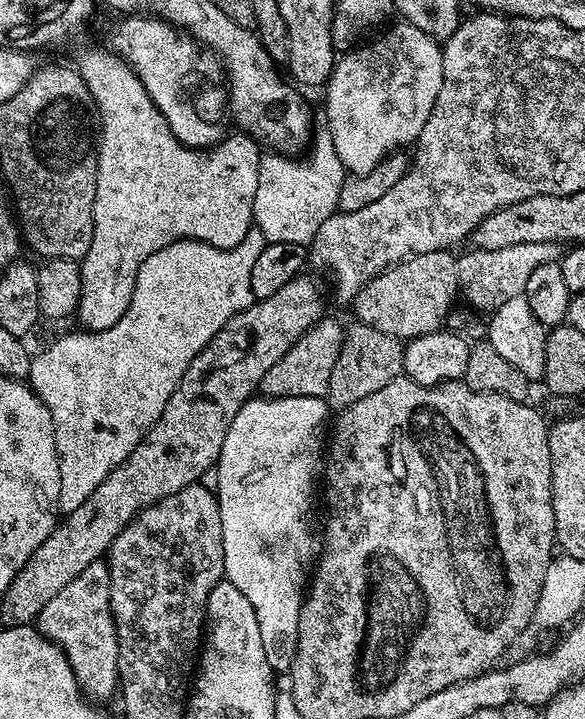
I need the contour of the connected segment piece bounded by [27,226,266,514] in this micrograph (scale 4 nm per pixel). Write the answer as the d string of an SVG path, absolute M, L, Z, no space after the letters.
M254 226L246 234L246 238L242 238L242 242L233 248L215 248L201 240L179 240L172 242L170 246L162 246L162 250L150 254L150 258L146 258L146 262L142 262L142 266L138 266L136 285L132 291L130 306L126 310L126 314L122 314L122 318L118 318L118 322L114 322L114 326L97 332L87 330L70 332L66 336L58 337L49 348L42 349L40 353L37 351L33 355L27 383L36 396L42 398L42 402L46 406L46 410L50 410L50 418L54 422L54 438L60 463L58 506L61 513L67 514L78 510L78 506L82 506L82 502L86 502L86 498L90 498L90 494L94 494L94 490L98 490L98 486L102 486L106 474L110 474L110 470L114 470L114 466L122 463L132 453L134 446L138 446L138 442L142 442L142 438L150 430L150 426L154 426L154 422L158 422L164 404L170 402L170 394L174 394L178 382L182 382L182 374L186 374L186 366L190 366L190 362L194 362L194 358L198 358L198 354L204 351L204 347L224 329L230 317L246 310L254 303L250 286L250 270L254 270L254 262L257 260L258 254L262 254L265 243L264 235Z

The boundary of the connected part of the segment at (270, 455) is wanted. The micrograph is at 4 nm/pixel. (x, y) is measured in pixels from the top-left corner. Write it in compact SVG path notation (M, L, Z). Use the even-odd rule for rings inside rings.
M253 398L247 400L242 406L242 410L238 410L238 414L234 414L234 422L230 422L230 430L226 430L226 442L222 442L222 454L216 460L214 469L214 477L216 476L216 484L214 483L214 491L216 500L220 503L220 513L222 514L222 550L224 551L224 575L230 582L234 582L234 586L238 586L238 590L242 590L242 595L250 602L250 606L254 606L254 615L258 618L258 634L262 634L262 650L266 650L266 662L270 662L273 673L287 673L294 662L294 654L298 646L298 618L300 611L304 605L306 589L310 583L310 569L317 563L318 553L322 548L322 540L319 535L312 533L312 524L308 521L308 511L312 508L312 487L318 484L318 473L322 468L322 457L326 452L326 428L324 432L323 424L327 422L330 409L327 399L324 398Z

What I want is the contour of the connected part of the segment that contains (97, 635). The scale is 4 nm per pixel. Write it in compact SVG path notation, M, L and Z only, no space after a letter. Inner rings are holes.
M103 559L90 562L74 582L66 582L66 586L42 606L34 624L66 654L80 691L88 700L104 702L100 700L117 695L120 683L118 634L110 606L110 570Z

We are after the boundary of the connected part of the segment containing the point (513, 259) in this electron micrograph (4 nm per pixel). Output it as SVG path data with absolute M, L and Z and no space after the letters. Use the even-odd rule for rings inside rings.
M526 242L522 246L502 246L502 250L473 247L471 251L456 256L460 283L458 292L463 299L464 296L468 299L467 307L480 314L491 314L498 306L502 306L502 302L523 296L526 282L530 282L530 274L534 274L538 266L557 263L562 255L561 245L550 242Z

